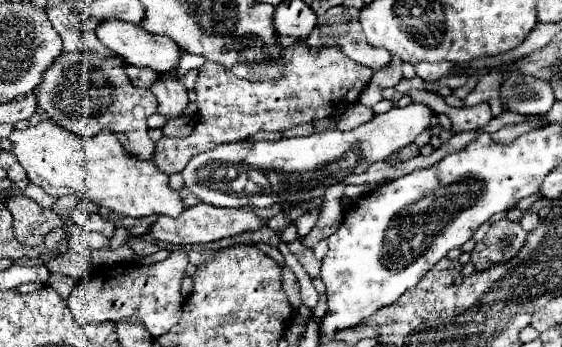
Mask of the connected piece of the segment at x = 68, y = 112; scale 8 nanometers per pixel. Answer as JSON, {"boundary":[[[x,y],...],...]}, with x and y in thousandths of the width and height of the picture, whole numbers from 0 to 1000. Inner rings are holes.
{"boundary":[[[109,147],[109,164],[94,176],[94,187],[80,205],[77,233],[59,262],[66,280],[66,308],[77,314],[87,343],[101,349],[105,366],[141,389],[144,401],[165,401],[180,372],[198,372],[198,383],[208,389],[215,412],[230,412],[233,389],[244,389],[244,458],[269,458],[276,412],[262,395],[262,337],[276,326],[279,285],[265,256],[237,251],[226,222],[219,228],[194,228],[198,210],[205,210],[212,193],[201,193],[198,164],[173,164],[173,153],[162,147]],[[162,187],[162,205],[180,205],[190,216],[190,245],[180,256],[169,256],[158,233],[158,199],[151,210],[151,193]]]}

